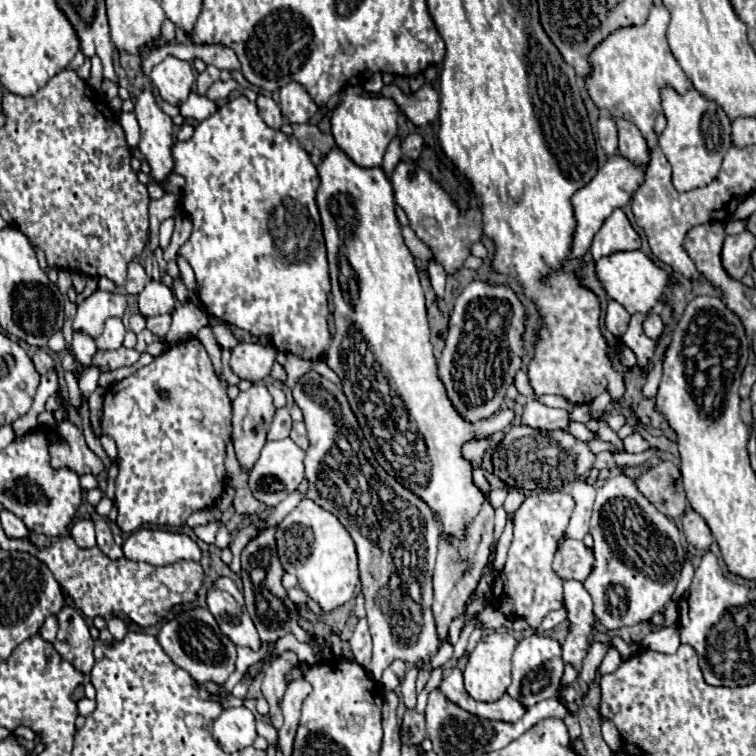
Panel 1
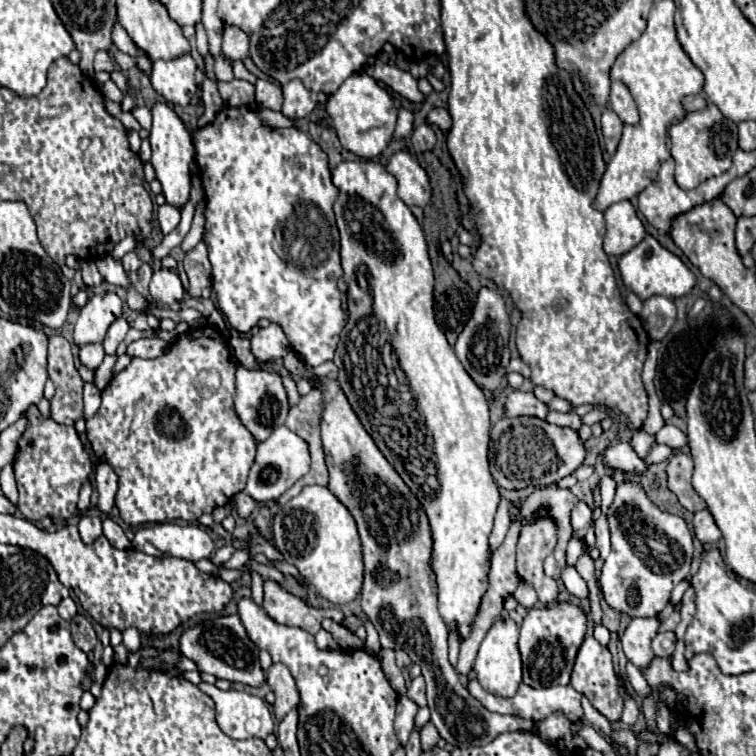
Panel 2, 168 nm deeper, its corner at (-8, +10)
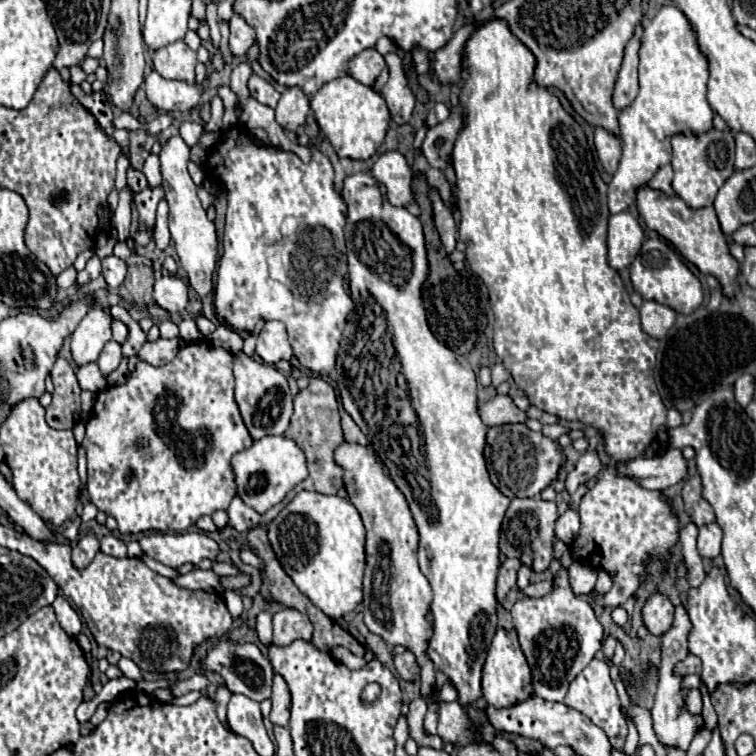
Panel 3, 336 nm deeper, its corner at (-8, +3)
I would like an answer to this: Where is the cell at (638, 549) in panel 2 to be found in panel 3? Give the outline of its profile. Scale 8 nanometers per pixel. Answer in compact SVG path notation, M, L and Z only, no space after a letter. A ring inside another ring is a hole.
M656 593L644 605L642 617L644 617L644 625L648 627L648 631L652 635L660 637L666 631L670 631L670 627L672 627L672 621L674 621L674 605L670 603L668 597Z

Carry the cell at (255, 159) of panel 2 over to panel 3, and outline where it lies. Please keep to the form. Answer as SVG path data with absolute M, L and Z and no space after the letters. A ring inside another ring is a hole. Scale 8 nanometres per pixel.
M236 125L228 131L224 143L220 143L216 149L210 151L208 161L206 161L206 171L208 175L212 175L216 181L220 181L226 191L228 191L228 209L226 209L226 229L224 229L224 237L222 237L222 245L224 245L224 253L220 259L220 267L218 267L218 283L216 283L216 311L218 315L234 329L238 331L246 331L250 333L256 325L258 319L276 319L282 321L288 329L288 339L292 345L294 355L298 357L298 361L310 369L312 373L318 375L328 375L334 365L336 365L336 353L338 353L338 345L340 345L340 337L342 331L346 327L346 317L348 313L354 309L354 303L348 295L348 291L344 289L344 275L348 269L348 261L346 261L346 239L344 239L344 225L346 225L346 203L342 201L342 197L334 191L334 169L332 163L328 161L328 157L324 157L318 149L312 149L312 159L310 163L304 163L298 155L294 155L292 151L280 151L276 147L258 147L254 145L254 141L250 139L248 131L242 125Z

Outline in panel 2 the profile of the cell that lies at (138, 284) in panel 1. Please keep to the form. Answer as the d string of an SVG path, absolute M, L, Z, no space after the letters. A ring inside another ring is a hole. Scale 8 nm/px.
M128 252L124 258L122 258L122 266L128 270L128 272L136 272L140 266L142 266L142 260L136 252Z

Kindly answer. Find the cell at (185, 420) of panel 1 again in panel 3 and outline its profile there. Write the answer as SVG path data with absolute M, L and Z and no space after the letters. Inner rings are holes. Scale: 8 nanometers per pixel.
M200 341L200 343L190 343L180 353L174 357L174 361L154 367L146 361L138 361L136 371L130 373L126 383L108 387L96 395L92 415L86 423L86 439L84 439L84 449L86 449L86 459L88 459L88 499L92 505L96 505L100 511L106 515L114 517L118 521L118 531L120 533L142 533L148 529L158 529L158 531L186 531L190 525L196 523L198 517L202 515L212 515L216 509L228 509L236 487L234 487L234 477L232 477L232 467L230 459L234 453L244 451L252 445L252 437L240 417L238 405L234 401L234 375L232 375L232 353L214 347L210 341Z

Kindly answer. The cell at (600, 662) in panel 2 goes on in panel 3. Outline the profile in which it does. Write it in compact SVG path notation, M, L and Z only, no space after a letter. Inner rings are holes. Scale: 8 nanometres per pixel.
M592 659L588 663L588 667L570 683L570 689L568 689L568 695L566 695L564 703L568 707L584 713L592 723L596 723L598 727L602 727L616 751L622 751L624 749L624 741L626 741L626 735L628 735L628 719L622 713L620 699L618 699L618 693L616 693L614 683L610 679L610 671L608 671L606 661Z

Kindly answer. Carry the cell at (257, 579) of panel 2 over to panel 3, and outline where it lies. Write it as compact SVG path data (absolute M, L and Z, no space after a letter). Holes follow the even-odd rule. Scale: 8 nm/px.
M260 613L258 619L256 619L256 633L260 637L260 643L264 647L270 647L270 641L272 641L272 615L270 613Z

